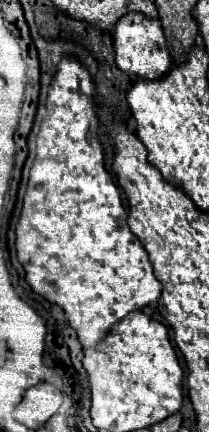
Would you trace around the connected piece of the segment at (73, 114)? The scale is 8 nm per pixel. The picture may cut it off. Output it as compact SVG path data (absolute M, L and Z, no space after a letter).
M64 58L48 90L46 116L38 132L36 160L30 170L30 182L24 196L24 208L16 226L18 260L26 270L32 290L64 308L70 326L78 332L84 348L92 348L104 340L114 324L130 312L158 302L162 284L154 276L152 262L126 224L126 208L120 192L104 168L104 152L98 136L98 118L94 110L94 84L86 68L76 60Z

